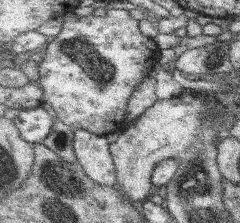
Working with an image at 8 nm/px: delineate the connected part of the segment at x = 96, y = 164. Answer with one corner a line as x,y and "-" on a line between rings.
87,129
74,130
74,133
74,149
87,175
102,185
118,185
117,167
111,152
113,137
101,136

